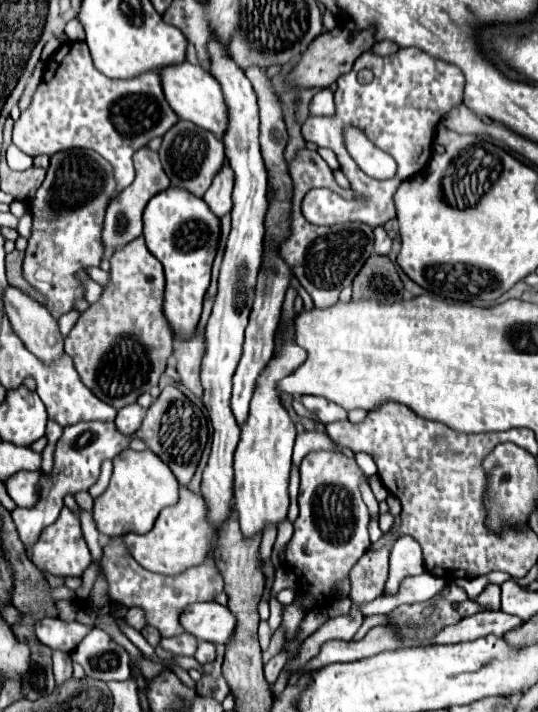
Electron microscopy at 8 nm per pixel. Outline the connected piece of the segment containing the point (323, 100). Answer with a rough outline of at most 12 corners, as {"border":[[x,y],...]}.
{"border":[[322,88],[310,102],[310,116],[334,114],[330,88]]}

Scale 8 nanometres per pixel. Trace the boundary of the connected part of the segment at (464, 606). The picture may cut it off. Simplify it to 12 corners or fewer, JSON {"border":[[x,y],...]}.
{"border":[[467,599],[458,604],[462,618],[483,612],[479,604]]}

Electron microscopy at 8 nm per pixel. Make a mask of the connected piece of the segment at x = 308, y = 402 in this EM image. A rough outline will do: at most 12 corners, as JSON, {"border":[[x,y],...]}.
{"border":[[322,396],[302,404],[322,424],[346,418],[346,410]]}

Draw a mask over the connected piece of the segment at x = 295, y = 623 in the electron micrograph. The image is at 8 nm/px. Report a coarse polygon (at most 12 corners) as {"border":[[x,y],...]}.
{"border":[[292,604],[284,608],[282,626],[286,638],[292,638],[298,630],[304,614]]}

